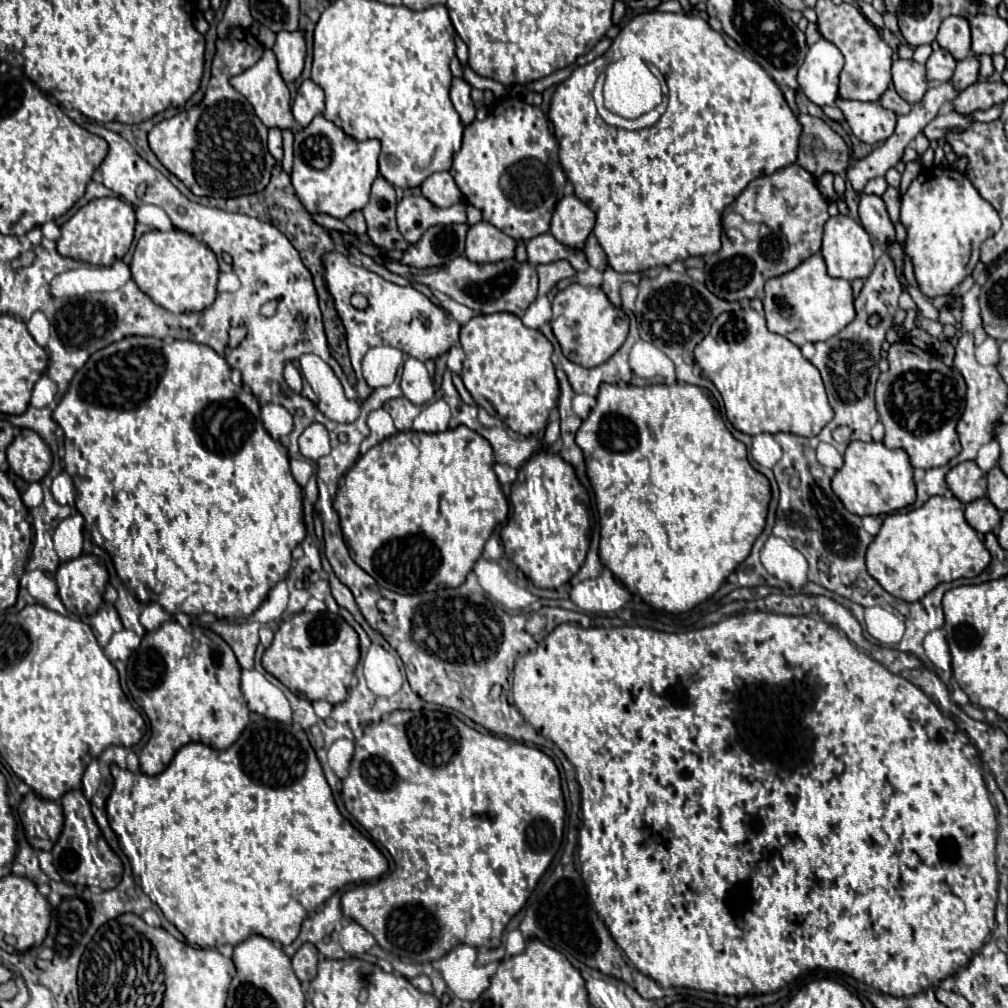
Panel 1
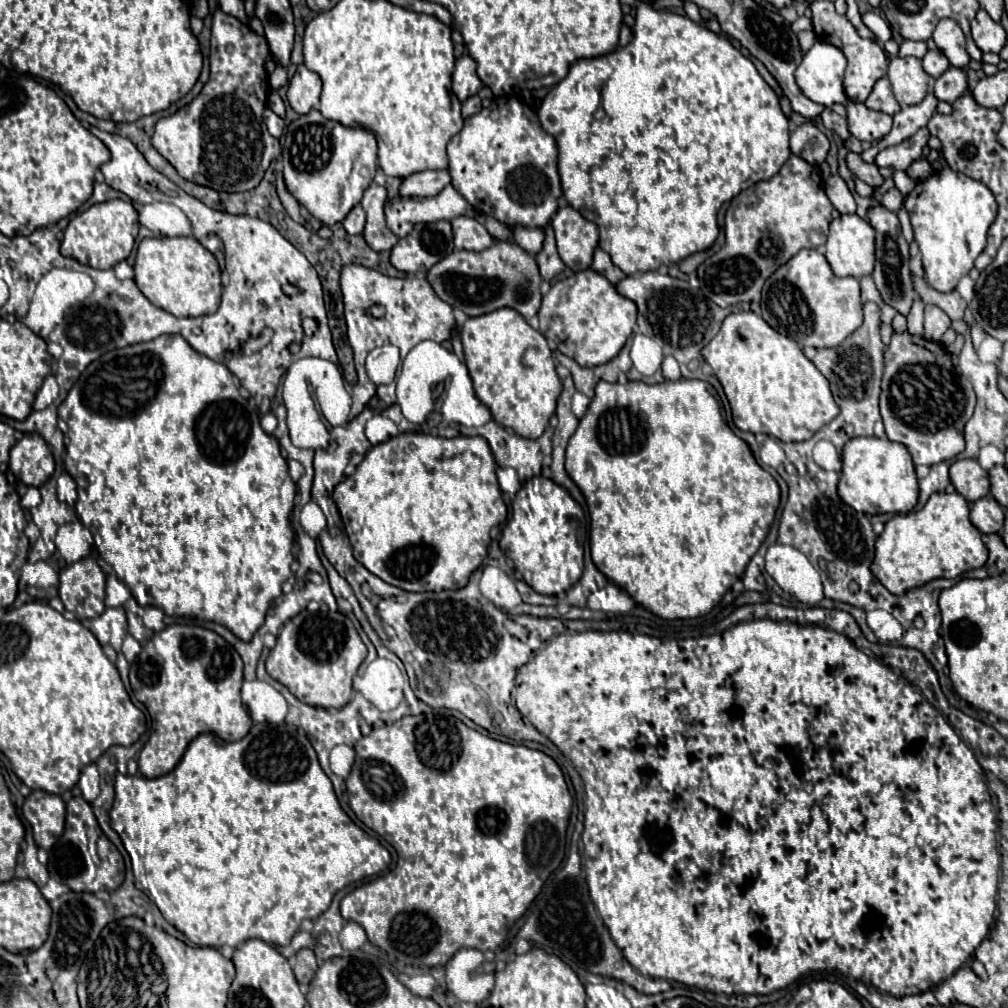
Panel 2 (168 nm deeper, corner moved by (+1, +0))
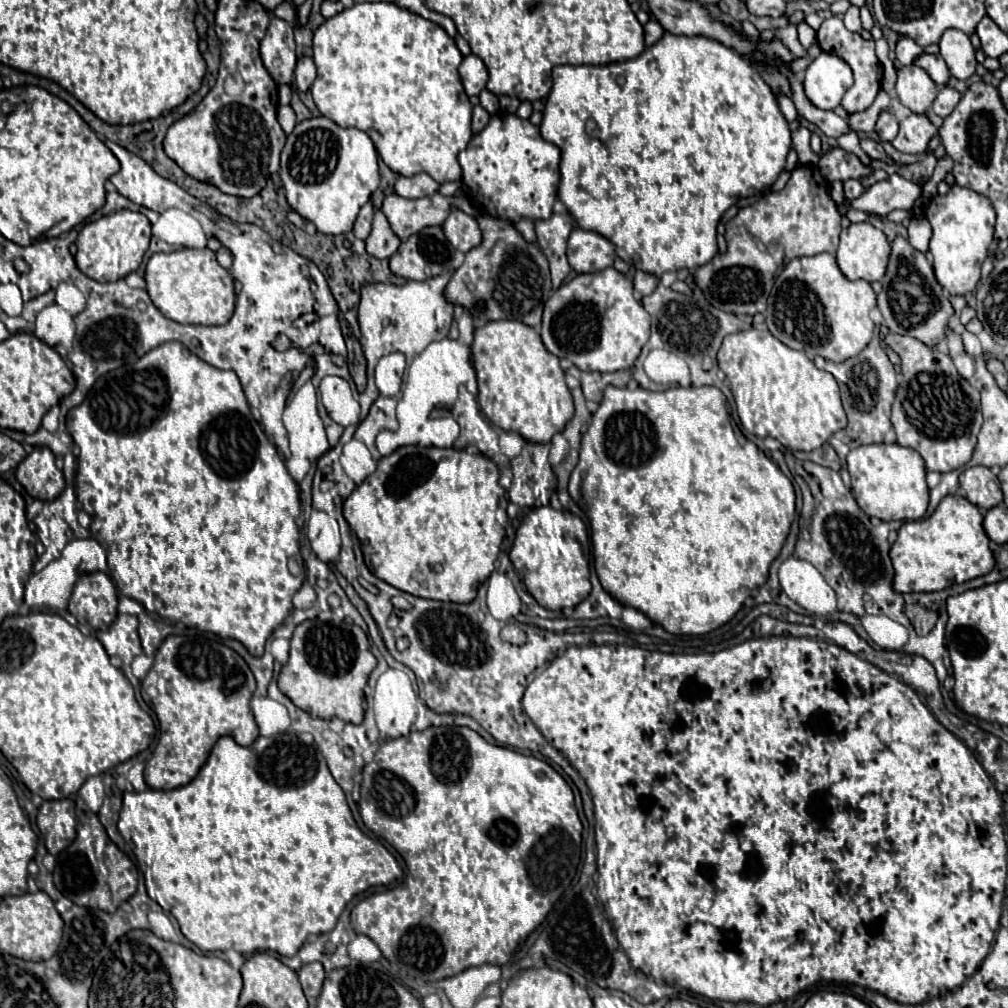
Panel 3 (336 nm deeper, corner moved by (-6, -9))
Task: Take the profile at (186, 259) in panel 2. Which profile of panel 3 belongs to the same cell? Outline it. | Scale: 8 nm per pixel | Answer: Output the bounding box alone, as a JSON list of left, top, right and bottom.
[145,249,235,325]

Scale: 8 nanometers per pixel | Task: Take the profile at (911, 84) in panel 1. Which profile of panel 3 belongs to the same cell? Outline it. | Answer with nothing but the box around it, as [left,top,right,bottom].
[895,65,939,113]

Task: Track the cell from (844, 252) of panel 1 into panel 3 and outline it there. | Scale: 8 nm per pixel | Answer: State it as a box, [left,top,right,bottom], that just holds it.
[837,221,891,283]

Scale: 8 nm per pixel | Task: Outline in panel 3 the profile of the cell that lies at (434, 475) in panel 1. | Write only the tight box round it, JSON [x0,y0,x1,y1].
[343,445,509,603]

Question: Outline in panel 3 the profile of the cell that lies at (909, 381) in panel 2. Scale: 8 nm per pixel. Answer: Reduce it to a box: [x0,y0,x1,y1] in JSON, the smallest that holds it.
[885,333,983,473]

